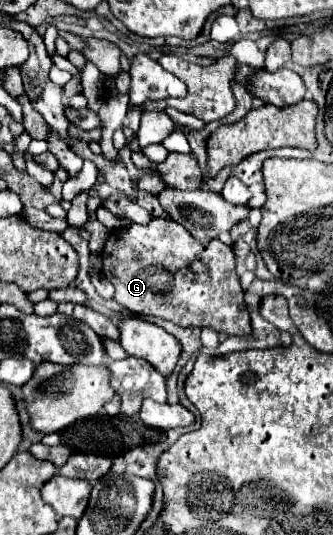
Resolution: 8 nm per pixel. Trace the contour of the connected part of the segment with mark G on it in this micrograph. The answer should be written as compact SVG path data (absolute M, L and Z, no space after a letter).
M153 218L147 226L131 224L109 234L103 248L103 274L115 286L115 300L127 310L157 318L181 316L177 314L179 310L187 316L187 326L213 328L215 332L233 336L251 334L233 250L217 240L217 268L201 276L187 270L187 264L197 256L199 248L191 232L175 220Z

